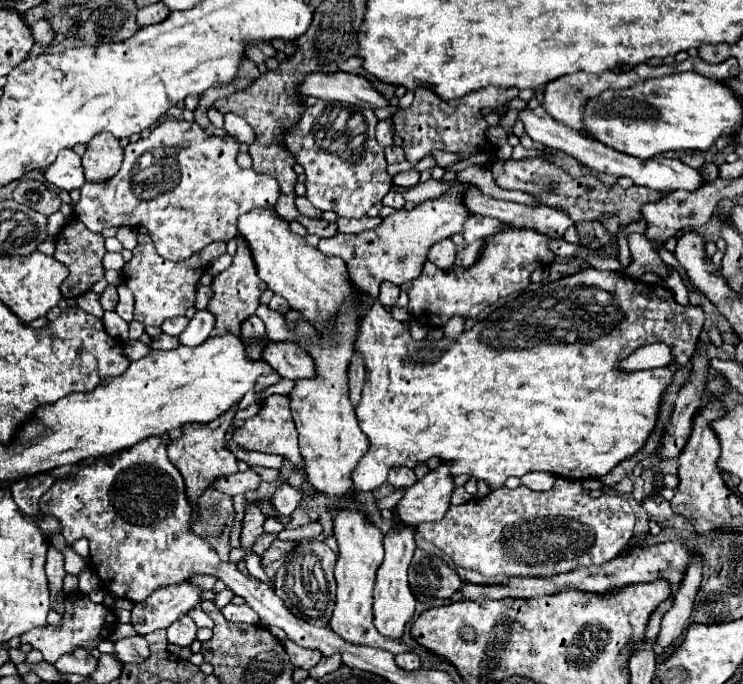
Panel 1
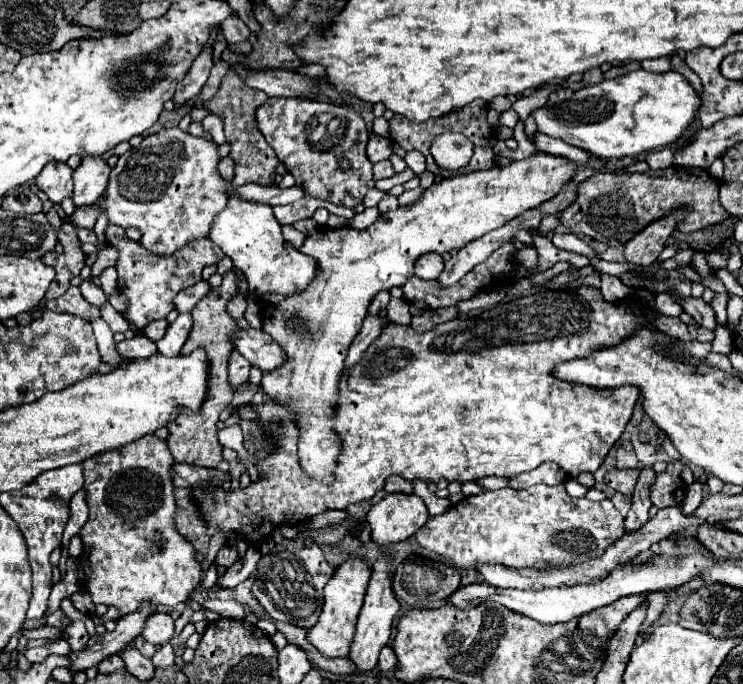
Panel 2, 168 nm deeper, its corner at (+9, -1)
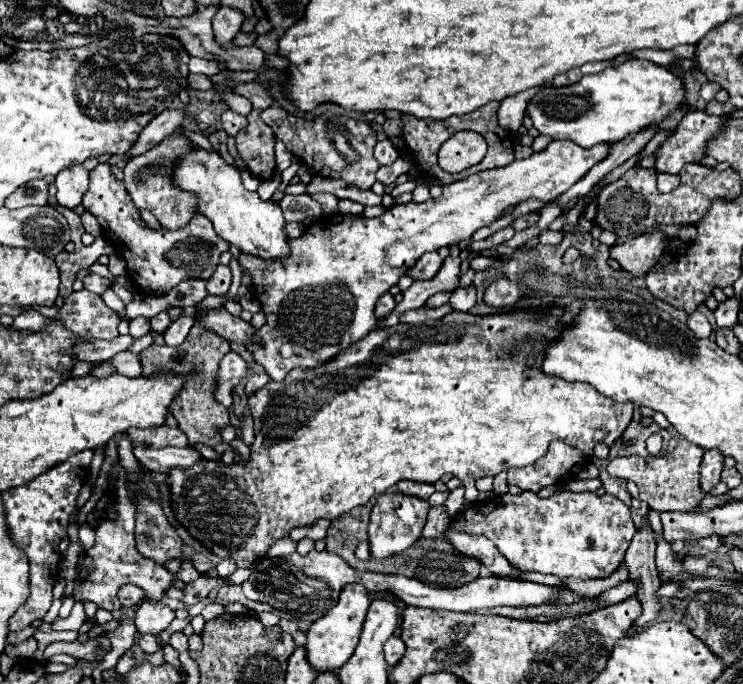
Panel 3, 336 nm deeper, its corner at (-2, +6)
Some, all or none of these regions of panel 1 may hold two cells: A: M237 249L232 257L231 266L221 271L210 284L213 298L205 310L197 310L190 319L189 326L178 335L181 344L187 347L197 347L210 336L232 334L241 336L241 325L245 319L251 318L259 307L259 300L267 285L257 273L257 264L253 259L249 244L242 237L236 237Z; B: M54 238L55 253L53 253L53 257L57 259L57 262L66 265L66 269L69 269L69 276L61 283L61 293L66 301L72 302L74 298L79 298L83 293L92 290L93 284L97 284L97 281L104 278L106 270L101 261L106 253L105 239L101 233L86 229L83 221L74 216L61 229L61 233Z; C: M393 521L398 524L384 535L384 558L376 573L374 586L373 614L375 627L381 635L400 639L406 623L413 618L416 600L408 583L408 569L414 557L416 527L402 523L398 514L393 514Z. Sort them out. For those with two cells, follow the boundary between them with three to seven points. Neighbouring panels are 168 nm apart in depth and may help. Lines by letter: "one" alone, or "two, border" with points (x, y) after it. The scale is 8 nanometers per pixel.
A: two, border (206, 310), (215, 317), (214, 328), (211, 331), (212, 335)
B: one
C: one

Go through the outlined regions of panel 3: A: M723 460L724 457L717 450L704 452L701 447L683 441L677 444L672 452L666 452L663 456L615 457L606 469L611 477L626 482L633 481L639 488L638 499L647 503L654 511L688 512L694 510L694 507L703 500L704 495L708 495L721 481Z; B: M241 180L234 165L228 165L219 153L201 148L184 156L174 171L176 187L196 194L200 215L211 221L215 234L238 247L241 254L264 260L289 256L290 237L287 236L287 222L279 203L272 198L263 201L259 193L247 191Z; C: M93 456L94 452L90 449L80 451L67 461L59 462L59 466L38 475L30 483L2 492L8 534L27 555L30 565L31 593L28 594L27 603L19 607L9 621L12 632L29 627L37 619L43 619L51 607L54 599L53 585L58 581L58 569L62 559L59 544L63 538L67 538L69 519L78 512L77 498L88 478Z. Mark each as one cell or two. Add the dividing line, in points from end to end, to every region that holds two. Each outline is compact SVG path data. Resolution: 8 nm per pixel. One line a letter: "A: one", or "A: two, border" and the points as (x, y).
A: two, border (704, 452), (699, 466), (699, 485), (704, 494)
B: one
C: one

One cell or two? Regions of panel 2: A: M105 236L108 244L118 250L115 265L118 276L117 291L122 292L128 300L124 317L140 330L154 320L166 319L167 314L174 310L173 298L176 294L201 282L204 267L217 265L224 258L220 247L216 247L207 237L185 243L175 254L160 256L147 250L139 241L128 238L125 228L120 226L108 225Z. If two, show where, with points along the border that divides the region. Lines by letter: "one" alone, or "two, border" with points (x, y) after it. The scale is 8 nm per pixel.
A: one

